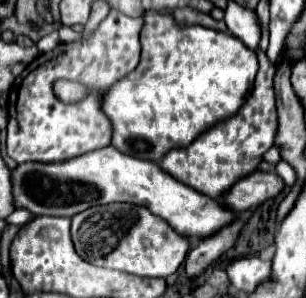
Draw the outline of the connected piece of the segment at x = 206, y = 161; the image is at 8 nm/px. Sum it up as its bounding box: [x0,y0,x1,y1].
[159,50,279,198]

